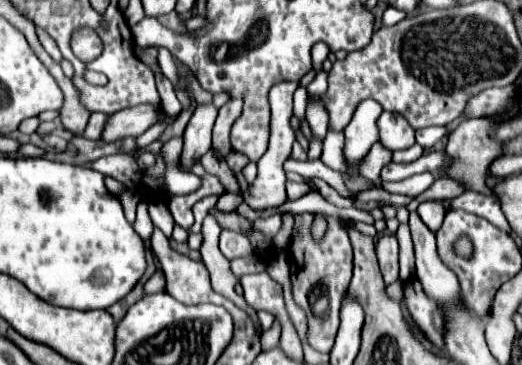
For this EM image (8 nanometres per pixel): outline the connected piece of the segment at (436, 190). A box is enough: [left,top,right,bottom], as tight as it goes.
[405,177,466,212]

